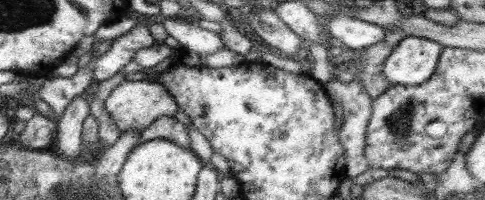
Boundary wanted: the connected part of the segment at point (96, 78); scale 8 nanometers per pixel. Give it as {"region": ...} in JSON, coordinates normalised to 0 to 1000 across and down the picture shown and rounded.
{"region":[[[285,115],[260,170],[231,200],[227,240],[204,285],[192,295],[192,425],[229,395],[274,305],[278,265],[320,225],[322,205],[311,180],[307,140]]]}

